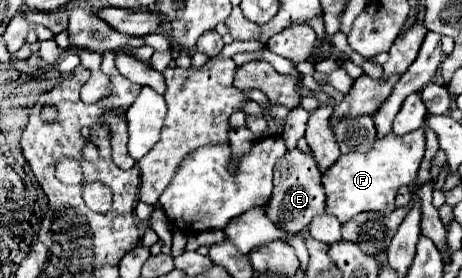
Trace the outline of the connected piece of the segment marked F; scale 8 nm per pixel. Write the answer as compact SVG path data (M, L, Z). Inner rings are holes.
M423 130L409 132L405 136L387 134L373 144L367 154L353 152L343 154L327 172L323 172L323 186L327 194L327 212L337 216L339 222L347 222L359 212L389 213L395 210L395 198L399 190L399 172L415 170L415 162L423 160L425 134Z

